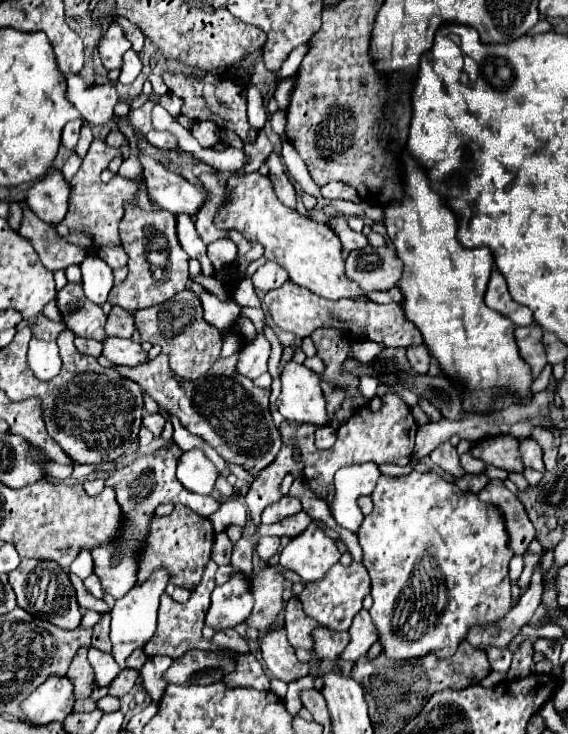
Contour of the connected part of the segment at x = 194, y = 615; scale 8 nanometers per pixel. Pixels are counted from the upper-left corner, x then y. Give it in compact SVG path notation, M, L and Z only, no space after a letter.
M213 561L207 563L205 573L201 583L197 585L197 589L191 591L191 599L185 605L179 605L177 601L169 599L167 595L161 597L161 607L159 607L159 625L157 625L153 639L145 645L145 655L147 657L157 657L157 655L169 655L173 659L183 657L187 651L191 649L201 649L201 651L215 651L215 653L227 653L227 649L221 649L217 645L213 645L211 641L205 641L201 635L201 629L205 625L205 615L209 609L209 597L215 589L215 571L217 565Z

